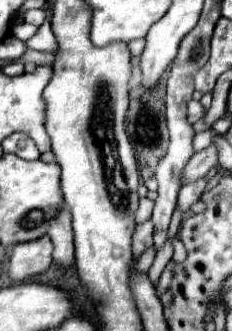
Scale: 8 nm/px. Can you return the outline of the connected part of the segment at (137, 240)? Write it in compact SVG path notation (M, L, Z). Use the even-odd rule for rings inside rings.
M146 221L142 225L136 225L136 231L132 235L132 251L134 251L134 257L138 259L148 247L152 247L152 223Z

